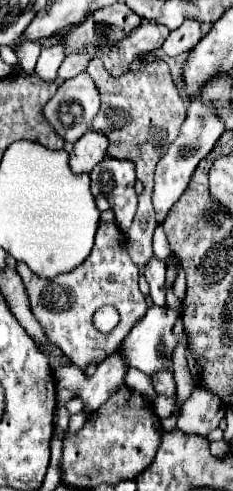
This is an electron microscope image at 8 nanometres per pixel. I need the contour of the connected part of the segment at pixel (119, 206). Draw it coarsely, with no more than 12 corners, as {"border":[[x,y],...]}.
{"border":[[107,157],[91,171],[91,193],[109,201],[121,229],[137,211],[135,167]]}

